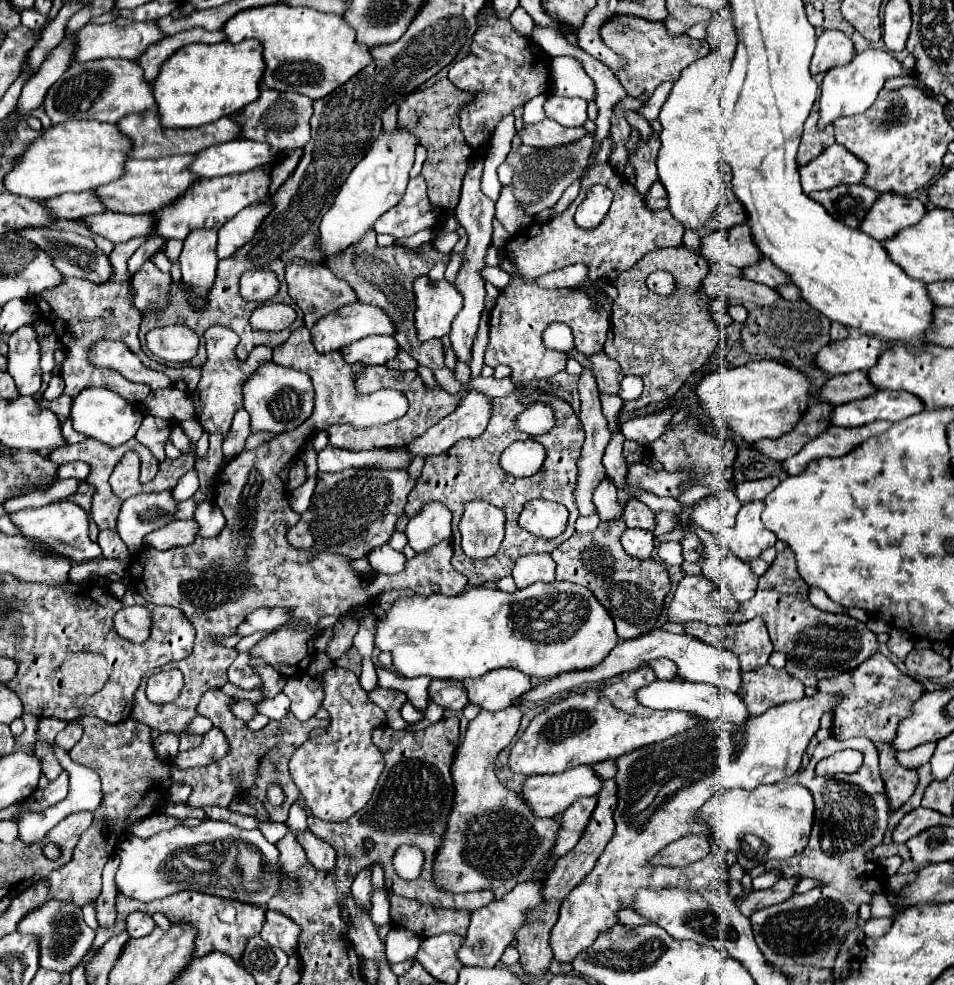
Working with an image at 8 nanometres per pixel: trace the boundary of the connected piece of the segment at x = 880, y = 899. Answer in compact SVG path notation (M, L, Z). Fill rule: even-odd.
M875 892L870 902L871 905L871 918L890 917L895 909L887 900L884 893Z

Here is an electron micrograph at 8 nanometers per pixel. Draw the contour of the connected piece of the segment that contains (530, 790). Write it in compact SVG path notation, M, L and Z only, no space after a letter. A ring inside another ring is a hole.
M583 765L583 769L569 769L567 773L559 773L559 775L543 775L543 777L527 777L523 781L521 787L521 797L523 801L529 805L531 813L535 817L557 817L561 815L567 807L571 807L577 799L581 797L591 797L599 793L601 787L601 779L595 775L593 767Z

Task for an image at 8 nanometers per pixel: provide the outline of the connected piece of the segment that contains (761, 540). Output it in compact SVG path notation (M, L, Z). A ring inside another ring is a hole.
M763 501L743 505L737 515L735 527L717 535L715 537L717 543L729 547L731 553L743 561L759 557L763 549L773 547L777 537L771 531L767 531L765 525L761 523L761 511L763 511Z

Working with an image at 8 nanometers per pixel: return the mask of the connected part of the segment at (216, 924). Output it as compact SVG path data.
M179 891L161 901L151 901L151 903L141 903L141 901L135 901L135 899L129 899L121 893L117 893L115 907L117 907L115 925L113 927L97 927L97 939L95 939L93 947L101 947L109 937L125 931L127 913L133 913L133 911L157 913L157 911L161 911L171 923L173 921L189 923L197 929L193 957L203 957L215 949L215 951L223 951L223 953L235 957L235 961L241 961L243 945L247 943L247 937L253 937L255 933L259 933L261 925L265 921L265 909L255 909L255 905L243 905L239 901L225 901L221 897L213 897L213 895L205 895L205 893L197 893L197 891Z

